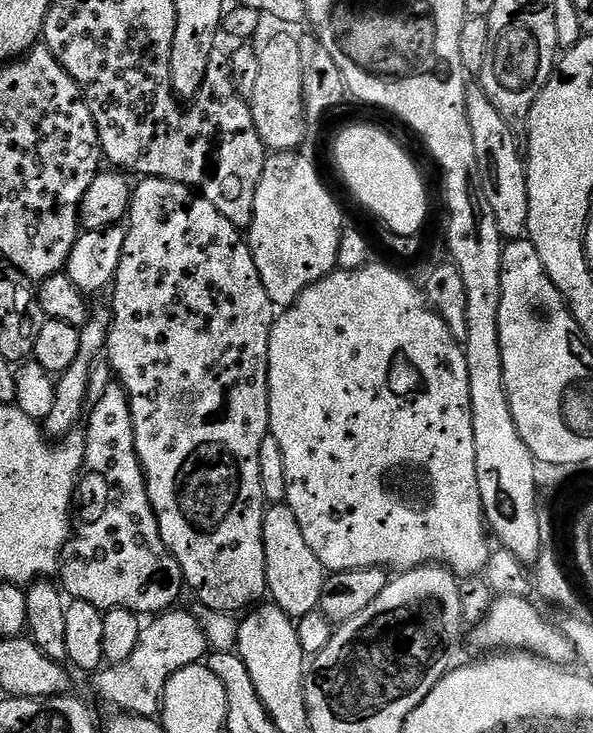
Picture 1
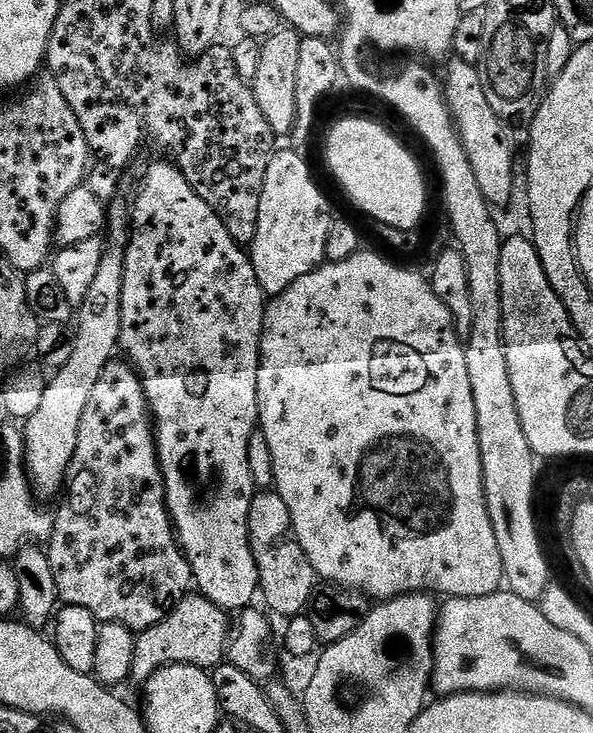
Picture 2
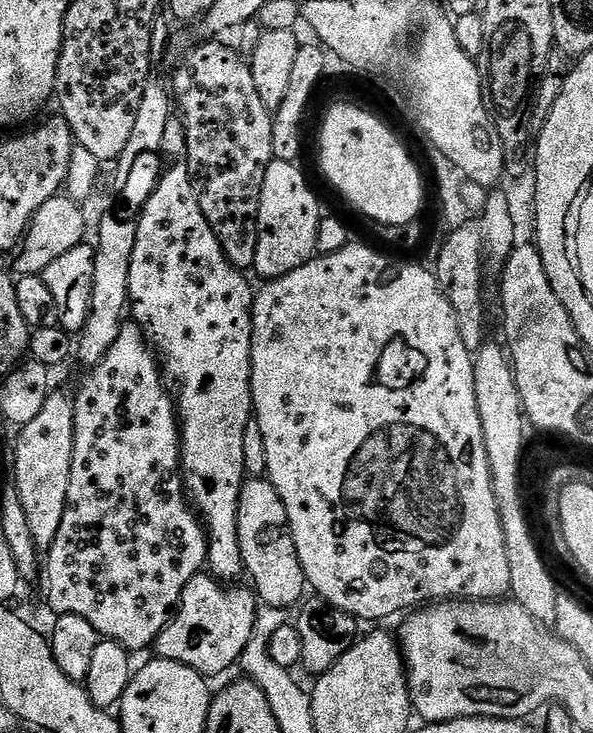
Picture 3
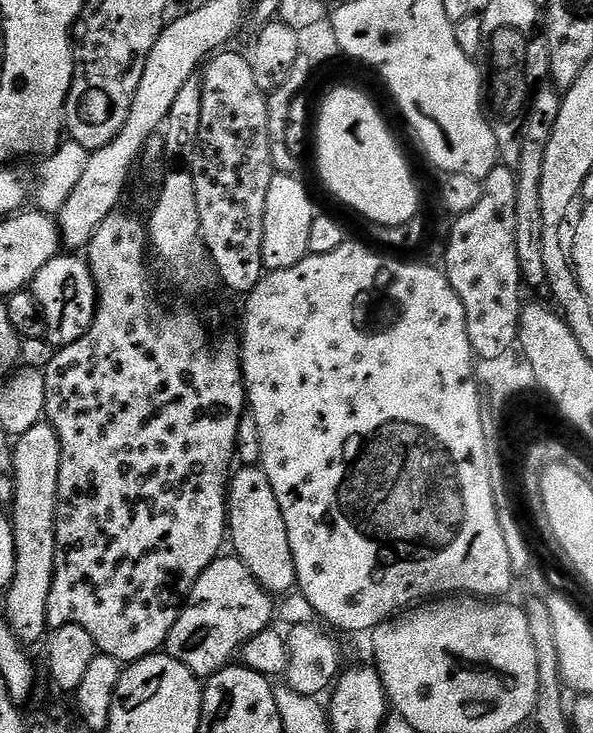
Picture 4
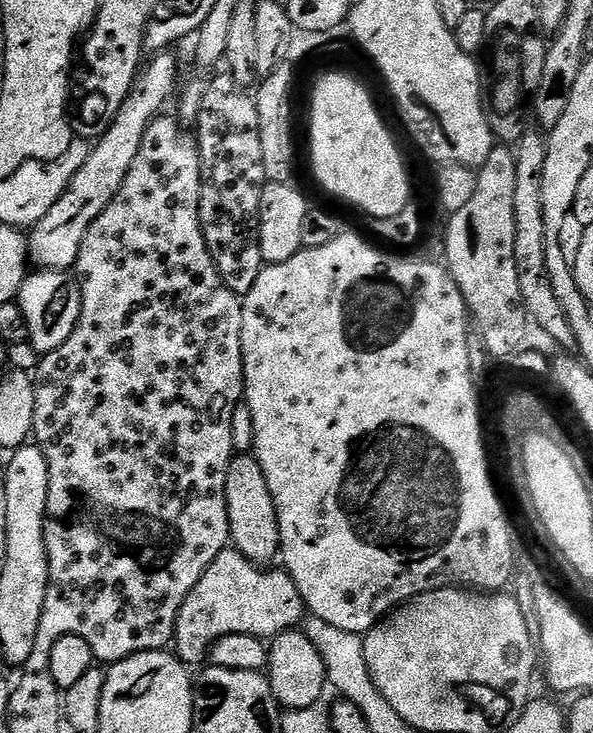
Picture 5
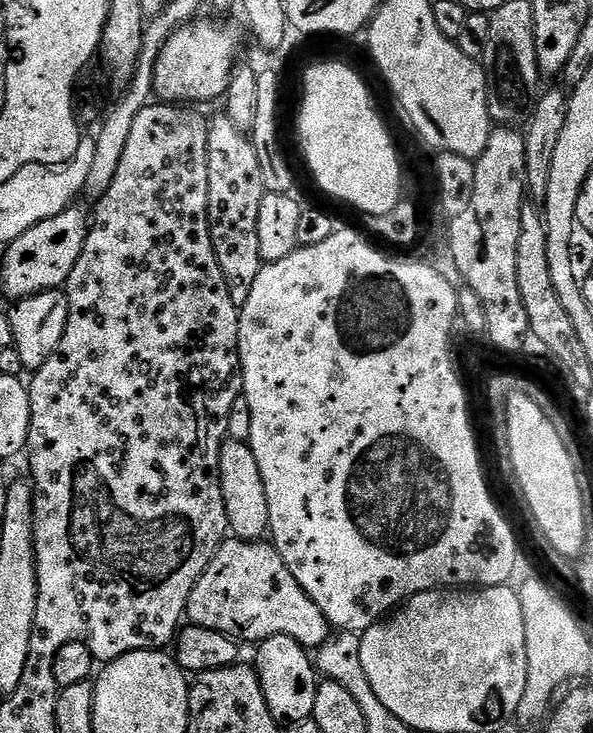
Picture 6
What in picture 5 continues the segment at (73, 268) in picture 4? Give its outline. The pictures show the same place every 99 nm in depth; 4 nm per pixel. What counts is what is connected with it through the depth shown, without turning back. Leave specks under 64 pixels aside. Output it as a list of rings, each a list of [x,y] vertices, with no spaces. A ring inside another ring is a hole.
[[[36,270],[25,276],[24,284],[20,287],[18,303],[22,318],[26,320],[28,327],[28,343],[34,346],[36,352],[47,354],[58,350],[58,346],[62,346],[62,342],[66,342],[66,338],[74,334],[74,326],[80,317],[80,285],[68,272]]]

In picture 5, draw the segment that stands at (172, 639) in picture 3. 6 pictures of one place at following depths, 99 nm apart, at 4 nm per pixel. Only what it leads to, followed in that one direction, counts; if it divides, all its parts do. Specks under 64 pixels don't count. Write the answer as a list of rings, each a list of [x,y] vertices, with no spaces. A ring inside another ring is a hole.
[[[231,546],[210,562],[194,590],[190,590],[176,619],[174,652],[185,665],[203,665],[210,646],[222,636],[250,634],[275,638],[282,632],[295,629],[305,619],[304,599],[287,571],[264,571],[268,570],[262,570],[261,565],[253,564]]]

